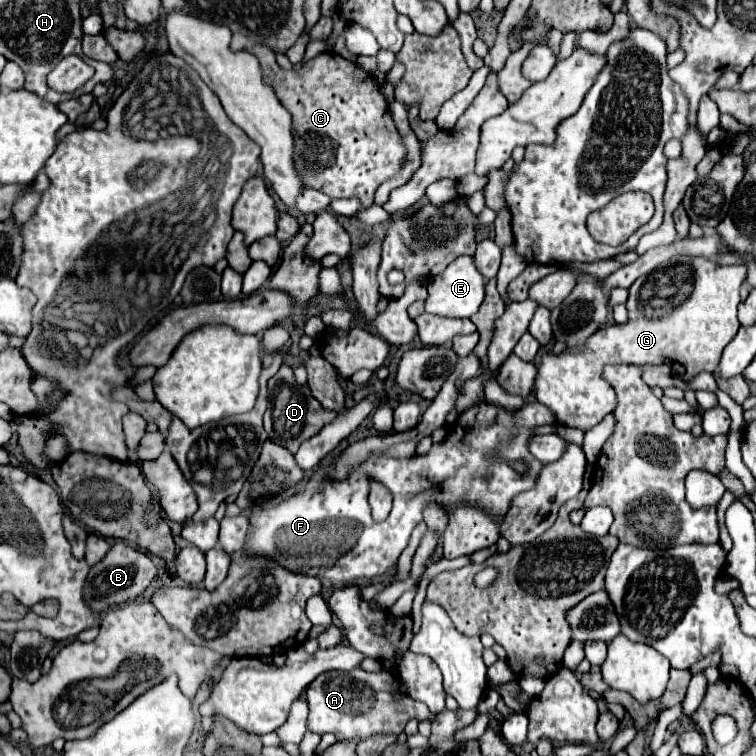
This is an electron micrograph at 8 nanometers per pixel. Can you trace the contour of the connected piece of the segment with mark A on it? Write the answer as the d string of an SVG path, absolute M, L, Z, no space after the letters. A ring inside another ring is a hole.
M363 669L353 671L327 671L319 675L307 687L307 703L309 703L309 719L307 727L313 733L335 733L341 739L367 739L375 733L401 733L411 717L417 721L429 719L433 721L433 713L419 703L409 699L399 691L399 683L389 671L367 673Z

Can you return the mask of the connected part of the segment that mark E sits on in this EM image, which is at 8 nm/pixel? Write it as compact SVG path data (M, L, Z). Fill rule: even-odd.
M457 257L441 277L435 277L435 281L429 281L427 285L429 297L425 301L425 311L435 313L441 317L471 317L477 313L479 305L485 299L485 277L477 271L473 257Z

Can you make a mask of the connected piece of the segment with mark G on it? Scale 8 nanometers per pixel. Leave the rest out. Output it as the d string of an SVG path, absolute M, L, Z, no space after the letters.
M673 257L665 263L661 263L659 267L655 267L649 275L643 275L639 277L631 289L629 289L629 301L627 301L627 311L629 311L629 321L625 325L608 325L607 327L601 327L597 333L593 333L583 345L577 345L577 347L571 347L571 349L565 349L563 353L559 355L553 355L553 353L545 353L541 357L543 365L539 365L539 373L537 373L537 379L535 379L535 397L539 403L547 405L555 415L557 415L557 421L565 427L575 427L575 429L581 429L581 431L589 431L593 429L597 423L601 423L601 419L607 415L607 413L613 413L615 407L617 407L617 395L611 393L611 385L603 379L603 367L605 365L611 365L611 363L629 363L629 365L645 365L645 363L651 363L651 365L661 365L661 363L667 363L671 365L683 381L691 381L693 375L697 375L699 371L715 371L719 367L719 361L721 361L721 353L723 349L727 347L727 343L735 337L735 333L739 331L739 319L737 319L737 305L741 303L741 285L745 283L747 279L747 265L719 265L717 261L713 259L705 259L705 257Z

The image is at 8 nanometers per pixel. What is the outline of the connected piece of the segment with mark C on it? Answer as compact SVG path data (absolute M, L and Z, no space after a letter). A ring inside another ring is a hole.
M233 33L231 47L235 51L245 49L253 53L259 63L263 65L263 79L267 85L273 87L275 95L283 103L283 107L293 115L293 129L295 129L295 165L299 165L299 175L307 181L307 189L317 189L333 199L339 197L353 197L357 195L365 207L373 205L373 195L377 187L397 175L405 161L407 161L407 149L403 145L403 139L399 135L399 129L393 121L393 115L389 111L387 99L383 97L383 87L377 83L373 73L363 71L357 63L335 55L335 53L323 53L311 61L307 61L299 71L295 69L281 69L275 61L275 53L259 43L253 43L243 33Z

